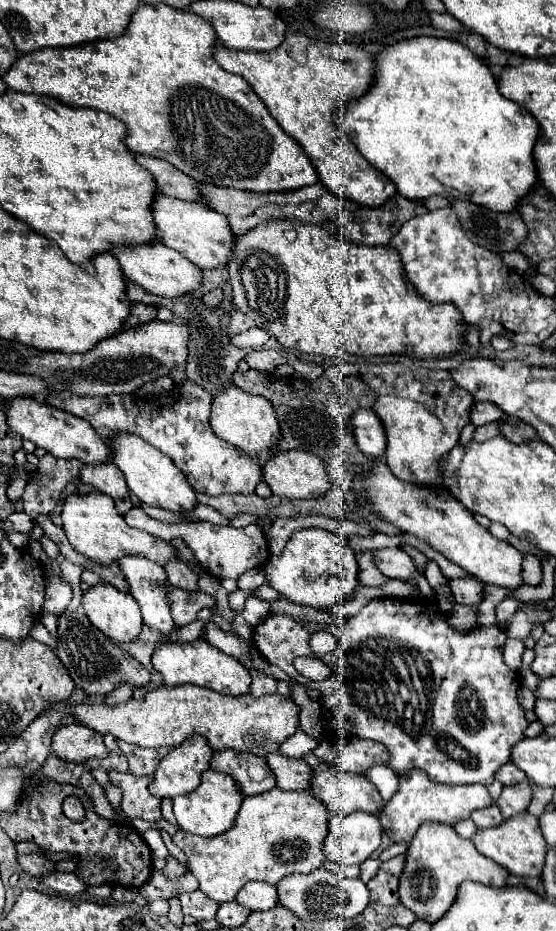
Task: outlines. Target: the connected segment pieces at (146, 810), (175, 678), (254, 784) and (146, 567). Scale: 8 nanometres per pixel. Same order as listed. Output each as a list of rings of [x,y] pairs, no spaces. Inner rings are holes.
[[[109,772],[113,786],[123,790],[121,812],[127,818],[141,818],[147,822],[157,822],[161,818],[161,800],[149,794],[147,786],[153,776],[135,776],[131,772]]]
[[[197,638],[193,642],[165,642],[159,644],[153,652],[153,668],[163,676],[165,686],[183,686],[183,684],[195,684],[203,688],[211,688],[221,694],[231,696],[243,696],[249,692],[251,676],[249,670],[233,656],[221,652],[219,648],[211,646],[205,638]]]
[[[233,750],[215,752],[211,760],[211,770],[225,772],[233,776],[243,796],[255,796],[267,792],[275,786],[273,772],[269,770],[265,758],[253,754],[239,754]]]
[[[139,556],[121,558],[119,568],[129,584],[129,594],[141,606],[143,622],[163,634],[173,632],[175,622],[171,618],[171,600],[167,592],[165,570],[155,562]]]

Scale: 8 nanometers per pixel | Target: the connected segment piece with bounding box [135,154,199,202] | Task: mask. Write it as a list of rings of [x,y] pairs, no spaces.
[[[135,154],[135,160],[141,168],[145,168],[153,174],[159,194],[173,196],[173,198],[187,200],[187,202],[199,200],[197,190],[195,190],[195,180],[189,178],[187,174],[175,170],[175,166],[171,166],[169,162],[151,158],[151,156],[143,156],[143,154]]]

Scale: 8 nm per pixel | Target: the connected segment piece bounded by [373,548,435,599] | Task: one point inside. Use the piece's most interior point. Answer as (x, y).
(394, 563)

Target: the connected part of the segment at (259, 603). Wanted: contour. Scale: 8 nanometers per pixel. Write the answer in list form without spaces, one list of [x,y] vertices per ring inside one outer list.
[[[251,596],[251,598],[245,602],[243,618],[247,620],[247,624],[257,626],[259,622],[263,622],[263,620],[271,614],[271,604],[273,604],[273,602],[269,602],[269,600],[263,600],[263,598]]]

